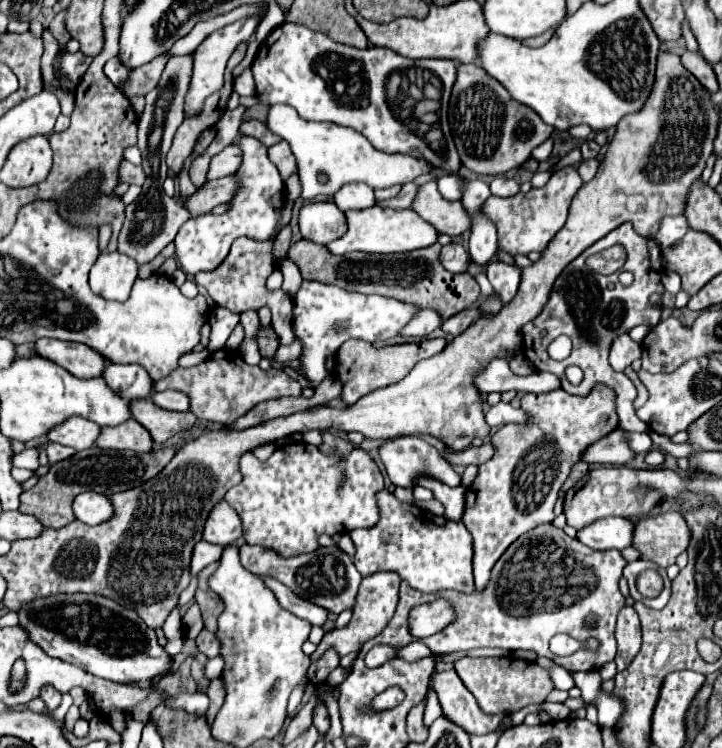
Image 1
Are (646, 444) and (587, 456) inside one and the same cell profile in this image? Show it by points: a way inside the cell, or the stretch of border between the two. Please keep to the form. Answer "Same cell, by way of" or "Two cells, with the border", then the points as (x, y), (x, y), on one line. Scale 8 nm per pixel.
Two cells, with the border (622, 429), (625, 435), (626, 443), (630, 446), (630, 449), (634, 451), (634, 453), (636, 454)

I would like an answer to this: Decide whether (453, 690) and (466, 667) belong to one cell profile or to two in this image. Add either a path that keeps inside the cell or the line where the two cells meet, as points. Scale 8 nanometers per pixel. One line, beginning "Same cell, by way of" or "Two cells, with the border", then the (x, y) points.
Two cells, with the border (454, 670), (459, 675), (459, 678), (461, 678), (462, 683), (467, 687), (467, 690), (475, 696), (483, 712), (498, 714), (505, 710)

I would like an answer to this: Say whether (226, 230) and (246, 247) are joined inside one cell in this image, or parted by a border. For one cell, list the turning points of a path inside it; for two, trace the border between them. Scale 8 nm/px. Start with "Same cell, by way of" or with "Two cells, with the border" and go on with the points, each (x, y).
Two cells, with the border (194, 275), (200, 271), (215, 270), (229, 255), (231, 246), (237, 238), (248, 236), (258, 241), (265, 241), (271, 238), (274, 233)

